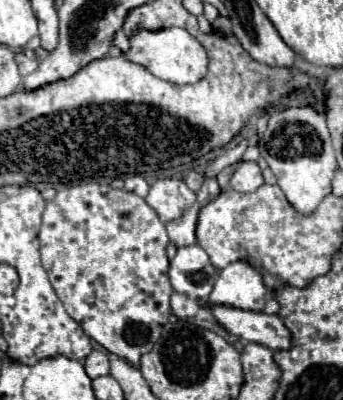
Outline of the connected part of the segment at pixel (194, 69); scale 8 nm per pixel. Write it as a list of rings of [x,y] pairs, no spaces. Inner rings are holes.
[[[166,27],[166,29],[158,29],[158,31],[140,29],[130,37],[128,51],[122,53],[118,47],[110,45],[108,55],[114,55],[114,57],[94,60],[96,67],[106,67],[110,63],[136,63],[136,65],[142,65],[144,69],[148,69],[152,75],[156,75],[164,81],[176,83],[176,85],[188,85],[188,83],[200,81],[206,73],[206,67],[208,67],[208,57],[204,53],[202,45],[186,29],[180,29],[180,27]],[[120,55],[124,55],[124,57]]]

